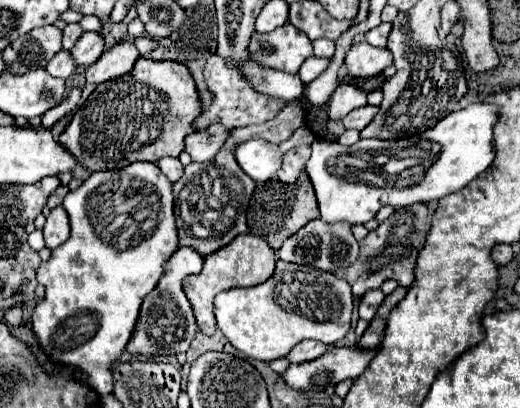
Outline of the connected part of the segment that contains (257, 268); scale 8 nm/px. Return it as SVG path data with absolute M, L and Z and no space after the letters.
M241 234L233 242L229 242L225 248L219 248L217 252L211 252L209 256L205 256L205 266L201 274L187 276L183 280L183 292L191 302L197 328L205 336L215 334L217 326L215 326L215 314L213 314L213 298L217 292L239 288L239 286L257 286L269 280L273 272L275 272L275 252L269 248L269 244L263 238L253 234Z

